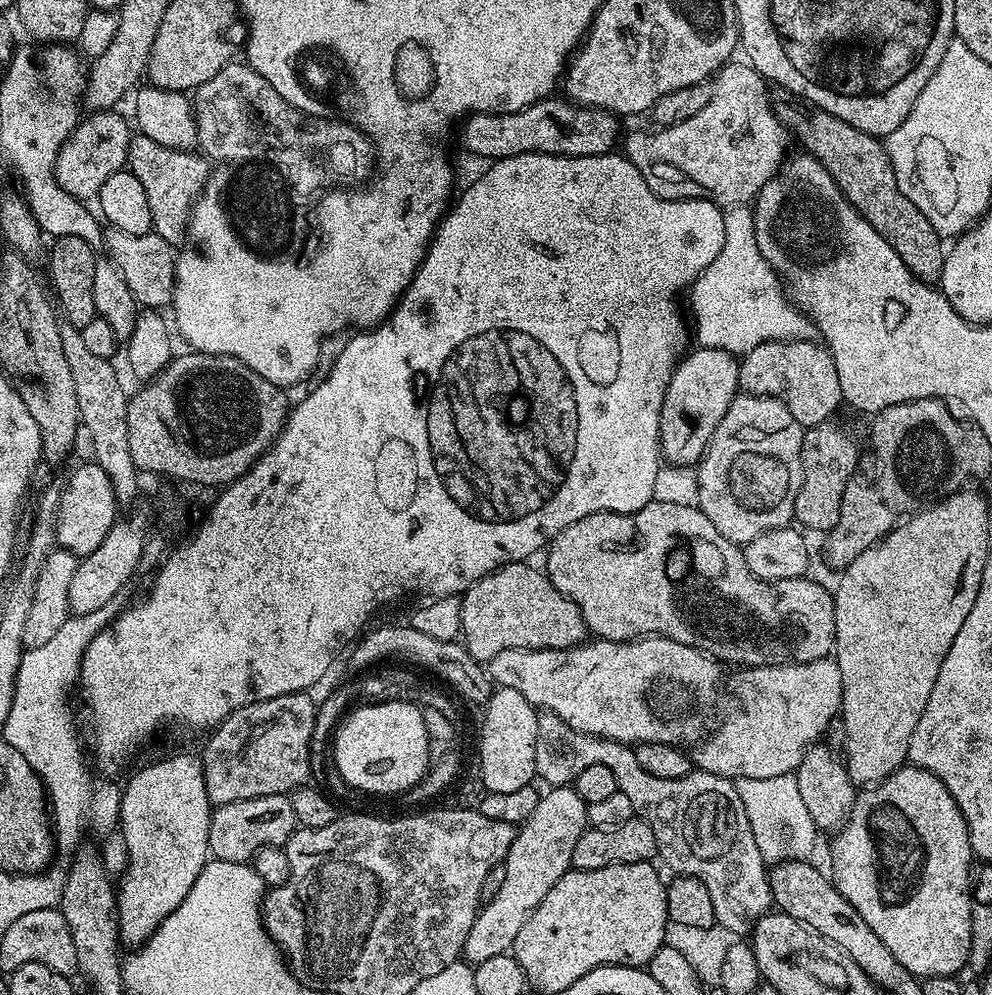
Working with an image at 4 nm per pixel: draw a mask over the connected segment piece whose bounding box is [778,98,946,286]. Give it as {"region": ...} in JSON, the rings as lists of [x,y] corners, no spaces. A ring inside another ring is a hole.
{"region":[[[788,98],[784,105],[779,105],[780,123],[793,137],[800,139],[805,153],[818,158],[824,169],[834,178],[845,198],[864,215],[866,222],[894,246],[894,254],[906,262],[906,270],[922,282],[933,286],[939,285],[944,257],[945,241],[936,233],[934,226],[926,219],[926,214],[902,194],[894,178],[894,166],[888,157],[887,147],[877,137],[866,134],[842,118],[834,118],[826,110],[809,104],[800,98]]]}

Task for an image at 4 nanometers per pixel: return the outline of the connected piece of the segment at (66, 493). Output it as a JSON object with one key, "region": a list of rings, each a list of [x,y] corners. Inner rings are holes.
{"region":[[[94,462],[87,463],[78,465],[73,470],[68,485],[63,485],[60,508],[56,512],[57,545],[77,558],[83,558],[98,550],[98,546],[102,546],[102,538],[106,538],[106,534],[118,519],[118,501],[110,478],[106,478],[106,470],[102,470],[102,466]]]}

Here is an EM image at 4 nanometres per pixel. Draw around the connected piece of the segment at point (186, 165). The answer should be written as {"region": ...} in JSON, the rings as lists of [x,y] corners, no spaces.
{"region":[[[136,134],[128,143],[127,167],[146,189],[146,198],[150,201],[152,231],[157,232],[167,244],[179,245],[179,240],[185,239],[188,230],[192,205],[200,199],[209,183],[209,161],[195,151],[183,152],[180,149],[171,149],[154,142],[151,138]]]}

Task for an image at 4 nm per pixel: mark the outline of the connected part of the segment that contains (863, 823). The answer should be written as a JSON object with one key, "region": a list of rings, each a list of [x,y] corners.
{"region":[[[905,766],[894,774],[890,774],[881,780],[880,783],[865,787],[857,791],[856,801],[852,803],[852,809],[844,822],[843,828],[835,833],[832,840],[832,872],[830,879],[836,885],[836,889],[862,914],[862,920],[878,938],[882,938],[882,943],[886,945],[886,950],[906,966],[906,970],[912,976],[923,978],[925,976],[956,976],[960,971],[965,971],[968,955],[970,954],[970,938],[972,937],[972,906],[974,895],[972,896],[972,880],[968,877],[968,871],[972,868],[974,853],[972,851],[972,839],[968,833],[968,824],[964,821],[962,810],[954,802],[950,790],[933,774],[925,768],[913,768]]]}

